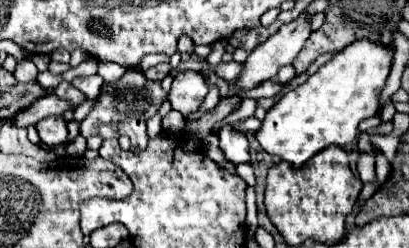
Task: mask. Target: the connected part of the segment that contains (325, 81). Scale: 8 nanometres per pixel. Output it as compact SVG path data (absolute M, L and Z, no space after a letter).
M365 38L351 42L351 46L321 66L305 84L277 100L257 130L261 148L299 168L331 144L351 144L357 138L359 122L375 116L379 110L379 96L389 78L393 56L393 46L379 46Z

